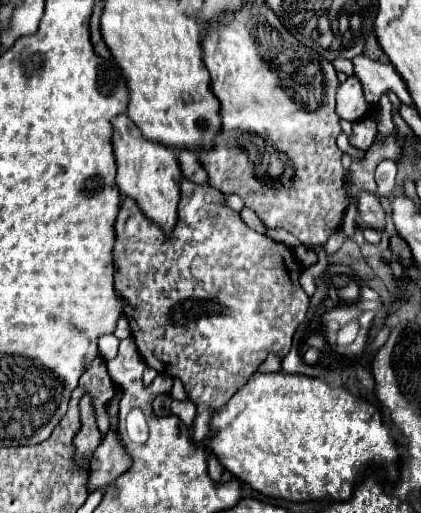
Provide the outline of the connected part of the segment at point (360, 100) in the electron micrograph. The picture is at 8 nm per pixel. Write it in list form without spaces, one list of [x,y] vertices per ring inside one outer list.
[[[349,76],[337,90],[337,114],[343,120],[357,122],[367,118],[369,114],[375,114],[375,106],[365,100],[361,82],[357,76]]]

